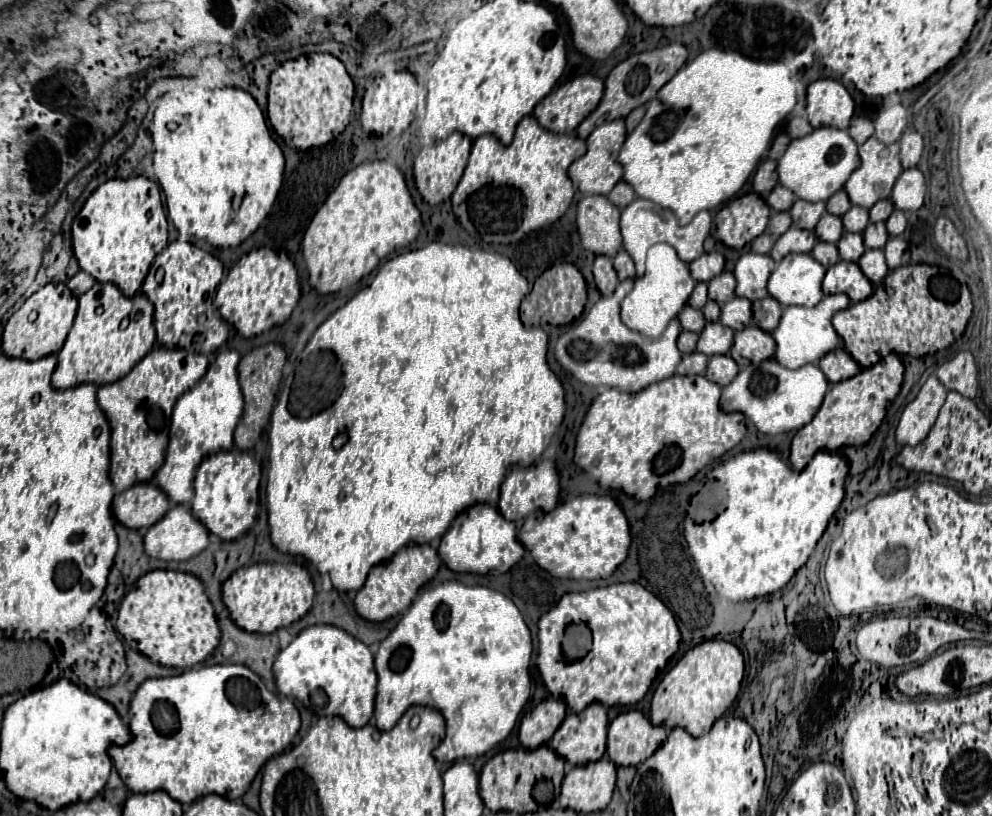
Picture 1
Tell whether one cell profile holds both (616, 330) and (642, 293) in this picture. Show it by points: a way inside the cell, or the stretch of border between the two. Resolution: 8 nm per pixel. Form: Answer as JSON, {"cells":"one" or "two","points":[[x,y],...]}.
{"cells":"two","points":[[634,278],[634,288],[626,295],[626,298],[620,305],[621,320],[628,329],[637,331],[640,335],[650,339],[657,339],[665,330]]}

